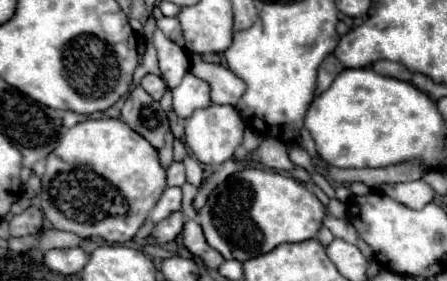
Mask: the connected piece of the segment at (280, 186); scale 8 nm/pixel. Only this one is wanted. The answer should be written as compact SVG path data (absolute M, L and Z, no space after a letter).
M245 168L241 172L235 172L229 176L221 186L215 188L215 192L209 196L207 204L199 210L199 226L203 228L205 240L211 248L223 254L225 260L251 260L265 252L271 252L279 244L285 242L305 242L317 236L317 232L323 226L327 210L319 202L319 198L309 192L299 180L291 176L283 176L277 170L267 168Z

